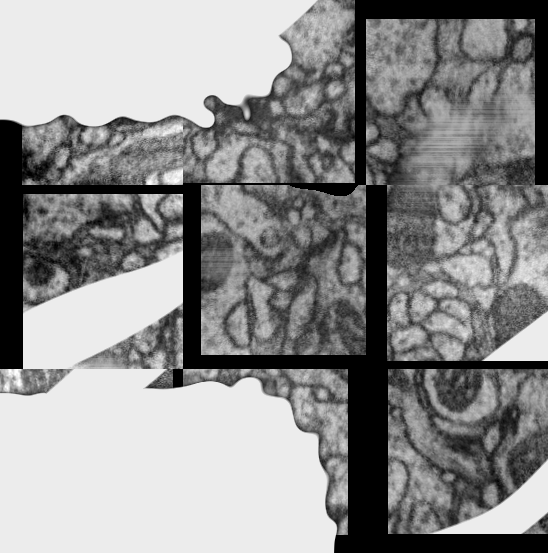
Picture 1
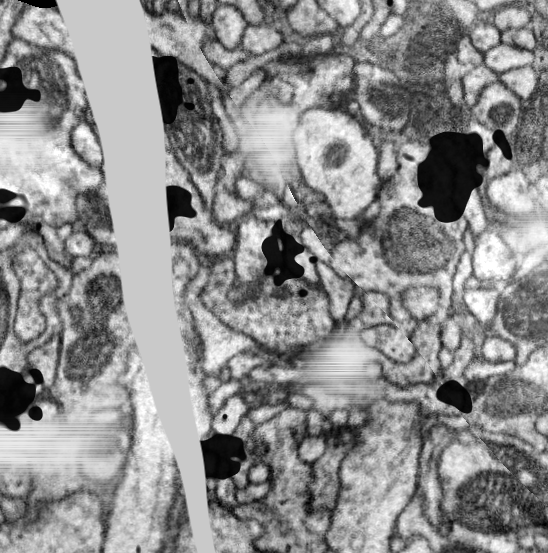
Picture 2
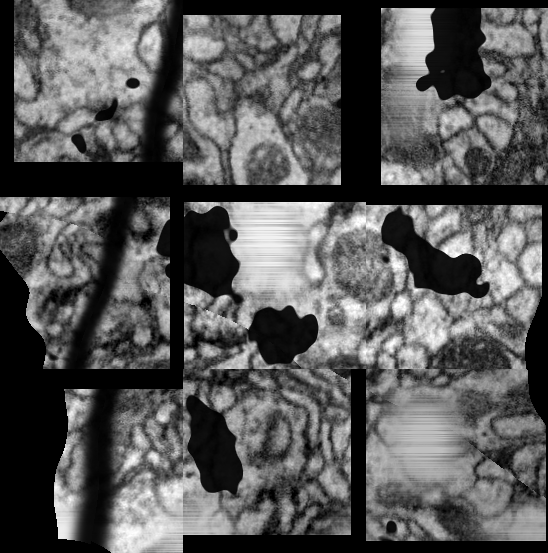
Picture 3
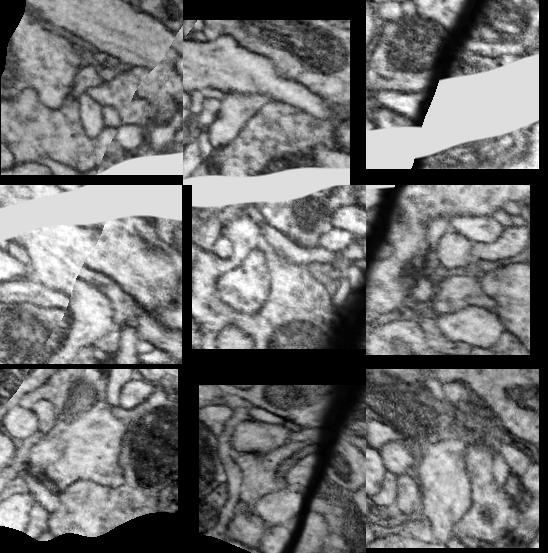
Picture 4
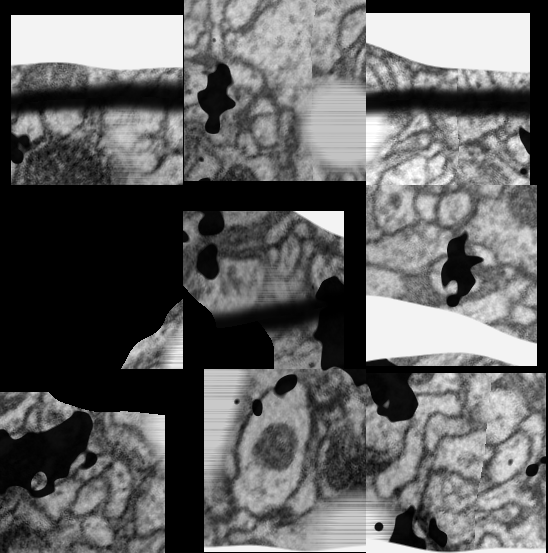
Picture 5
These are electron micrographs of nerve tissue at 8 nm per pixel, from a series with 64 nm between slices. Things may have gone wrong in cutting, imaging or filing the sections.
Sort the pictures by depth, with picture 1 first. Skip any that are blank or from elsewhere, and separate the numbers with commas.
1, 3, 5, 2, 4

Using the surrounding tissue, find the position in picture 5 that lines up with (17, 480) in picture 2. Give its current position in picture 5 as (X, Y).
(391, 224)

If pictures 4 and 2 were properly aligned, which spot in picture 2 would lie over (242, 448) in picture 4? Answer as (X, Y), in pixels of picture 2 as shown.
(507, 260)

